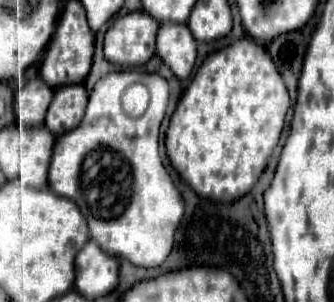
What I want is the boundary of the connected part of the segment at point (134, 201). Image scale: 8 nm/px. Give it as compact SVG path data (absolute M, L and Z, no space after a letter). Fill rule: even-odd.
M140 69L106 73L102 79L96 81L96 85L92 89L90 101L88 101L80 125L72 131L58 135L58 139L54 143L54 155L52 155L52 161L50 161L50 171L48 171L50 189L56 195L74 199L74 203L78 203L82 215L88 221L92 241L96 241L106 253L124 257L138 267L158 267L166 261L166 257L172 251L174 233L176 233L180 219L184 215L184 199L182 199L180 191L176 189L170 173L162 165L162 159L160 159L160 153L158 153L158 131L160 131L160 123L162 123L164 113L166 113L168 95L170 95L168 79L162 77L160 73L148 73L148 71L140 71ZM130 83L142 83L150 91L148 109L138 119L130 117L122 107L122 93ZM94 149L102 149L102 159L100 159L102 163L100 163L96 177L88 179L86 173L84 173L84 159Z

